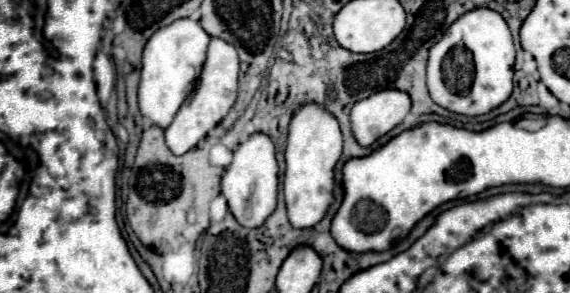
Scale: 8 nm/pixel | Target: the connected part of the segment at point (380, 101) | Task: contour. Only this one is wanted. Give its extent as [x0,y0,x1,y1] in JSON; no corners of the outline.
[351,89,411,147]

